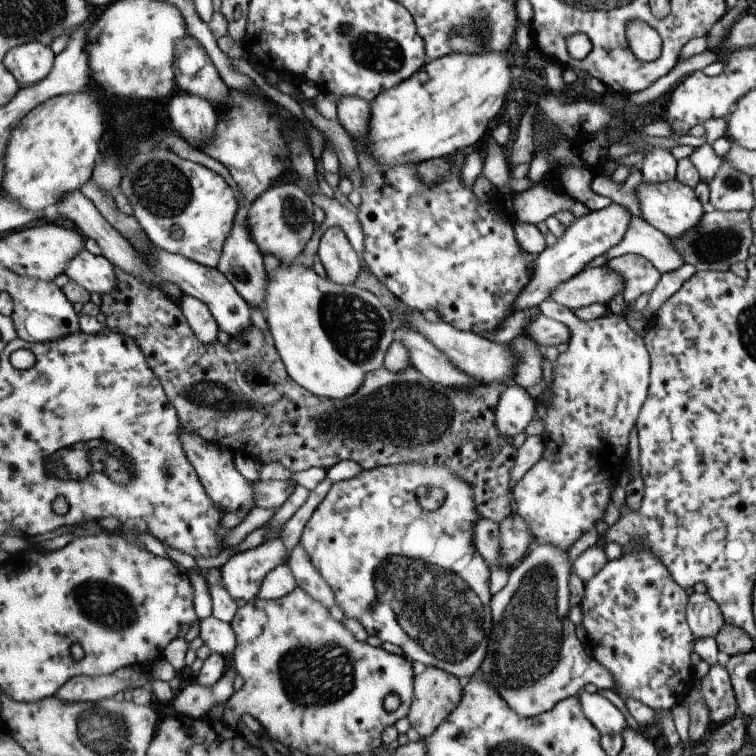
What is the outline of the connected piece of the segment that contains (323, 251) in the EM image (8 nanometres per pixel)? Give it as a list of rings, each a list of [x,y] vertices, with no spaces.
[[[329,225],[321,239],[318,258],[329,280],[343,286],[358,282],[364,261],[341,226]]]

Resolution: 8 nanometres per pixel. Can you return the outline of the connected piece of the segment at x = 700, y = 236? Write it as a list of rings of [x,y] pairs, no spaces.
[[[715,209],[705,212],[697,226],[685,230],[677,238],[669,238],[669,244],[683,258],[683,262],[691,264],[697,271],[729,271],[731,264],[743,262],[748,257],[747,248],[751,243],[751,226],[747,212]]]

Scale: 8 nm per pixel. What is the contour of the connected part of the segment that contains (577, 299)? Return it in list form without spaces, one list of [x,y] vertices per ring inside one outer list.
[[[607,265],[587,268],[567,282],[561,282],[551,292],[549,300],[555,300],[571,310],[591,306],[595,302],[607,306],[615,296],[625,292],[625,284],[619,274],[611,272]]]

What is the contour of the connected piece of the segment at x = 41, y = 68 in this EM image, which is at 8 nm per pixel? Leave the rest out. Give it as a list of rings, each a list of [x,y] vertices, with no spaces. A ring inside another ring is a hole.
[[[33,41],[9,50],[4,63],[24,89],[45,80],[52,73],[56,58],[50,46]]]

